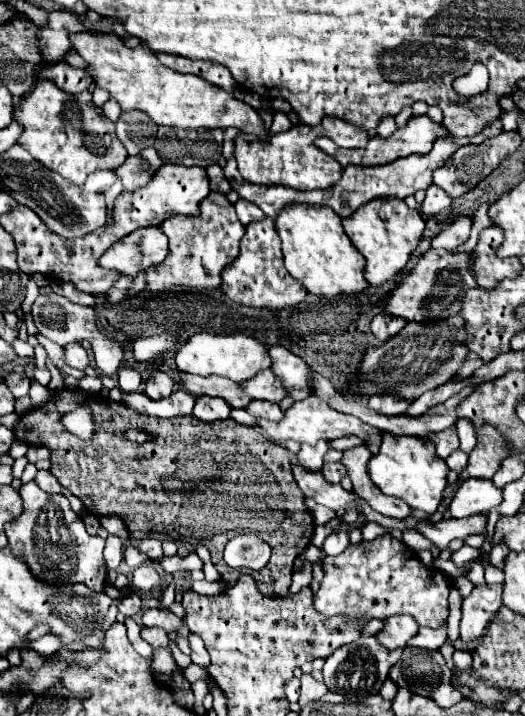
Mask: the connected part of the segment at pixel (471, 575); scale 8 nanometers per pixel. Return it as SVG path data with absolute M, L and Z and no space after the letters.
M474 561L472 565L472 569L469 573L466 574L466 577L475 586L485 584L484 567L480 563Z

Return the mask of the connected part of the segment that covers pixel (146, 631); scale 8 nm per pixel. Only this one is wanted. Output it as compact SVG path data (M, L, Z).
M143 627L141 629L141 637L153 647L153 649L159 649L159 647L167 647L169 643L169 637L163 629L157 629L157 627Z

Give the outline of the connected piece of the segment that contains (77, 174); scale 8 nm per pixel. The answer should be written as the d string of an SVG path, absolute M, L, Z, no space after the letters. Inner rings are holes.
M41 79L33 93L25 99L17 99L13 113L25 127L19 145L47 169L71 179L75 185L83 183L93 171L115 171L127 159L125 147L115 137L115 123L103 115L101 107L93 105L89 91L67 95L65 91L59 91L55 83Z

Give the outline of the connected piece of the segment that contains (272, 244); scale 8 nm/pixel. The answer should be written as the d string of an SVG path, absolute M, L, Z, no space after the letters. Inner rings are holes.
M263 219L259 223L247 225L245 235L241 239L239 257L223 271L221 291L235 303L251 305L251 307L265 307L265 309L293 307L305 299L307 289L299 281L295 281L283 267L281 241L273 227L273 219Z

